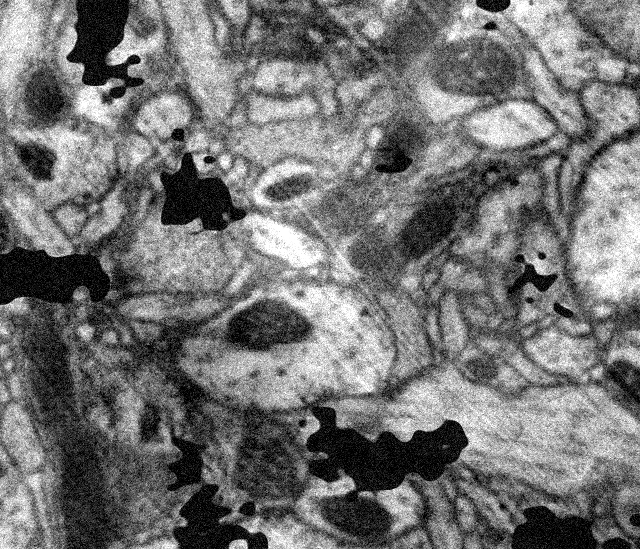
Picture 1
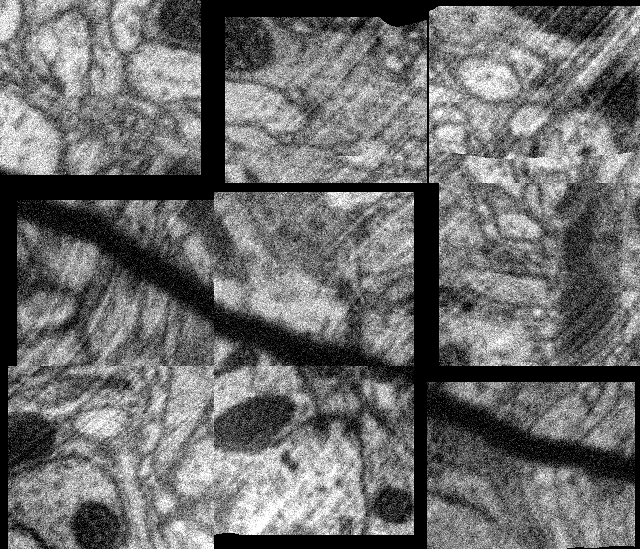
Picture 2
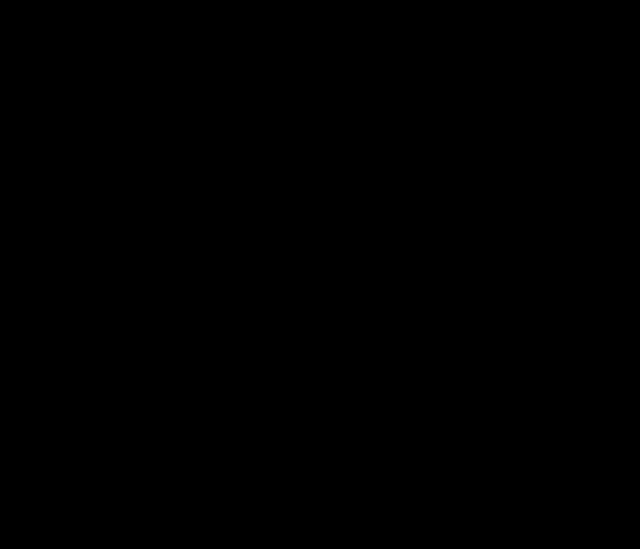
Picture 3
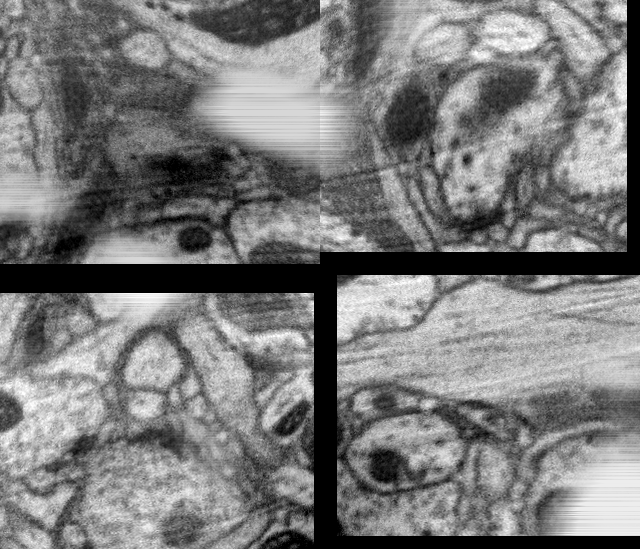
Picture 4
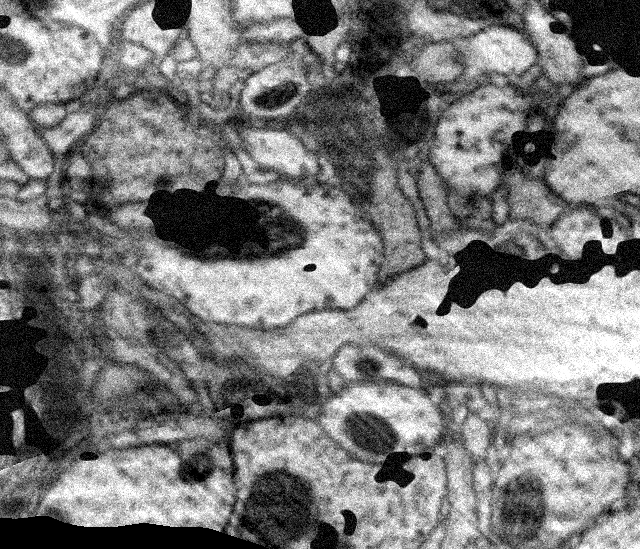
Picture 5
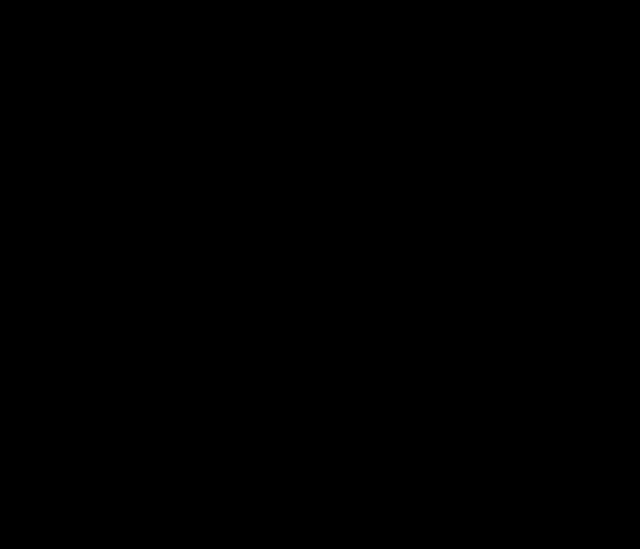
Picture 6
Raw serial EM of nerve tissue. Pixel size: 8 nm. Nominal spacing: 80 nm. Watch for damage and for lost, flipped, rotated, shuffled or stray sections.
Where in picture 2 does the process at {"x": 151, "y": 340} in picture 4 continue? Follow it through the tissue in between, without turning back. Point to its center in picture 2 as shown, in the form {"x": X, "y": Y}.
{"x": 484, "y": 78}

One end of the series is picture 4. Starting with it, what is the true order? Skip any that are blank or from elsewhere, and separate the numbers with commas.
4, 5, 1, 2

